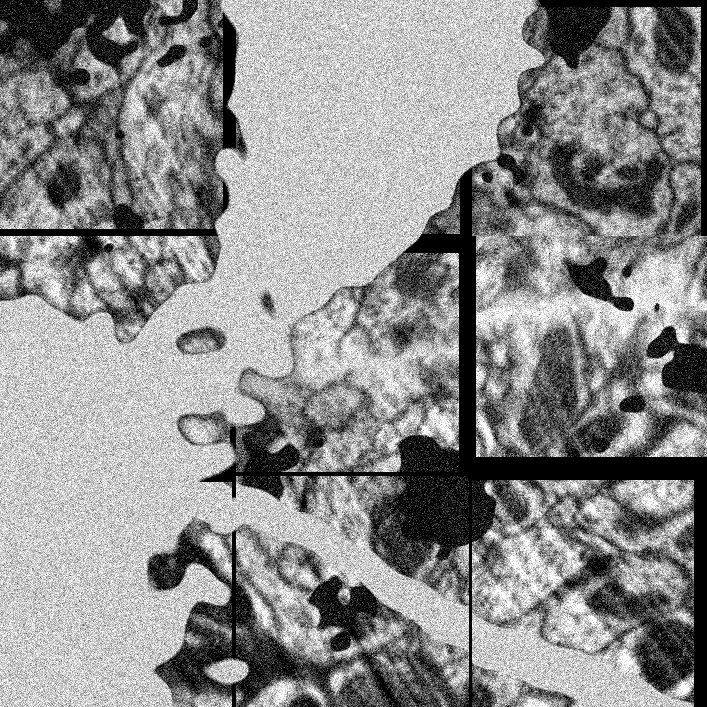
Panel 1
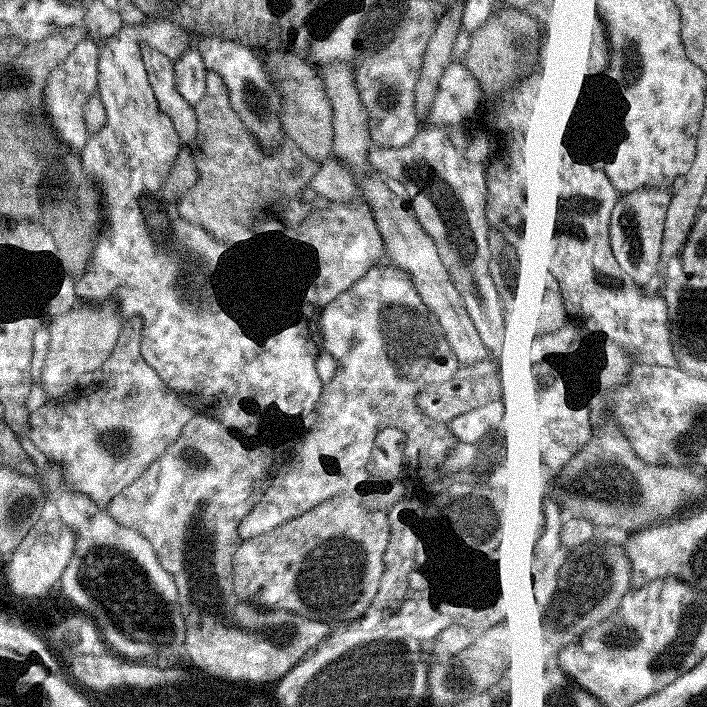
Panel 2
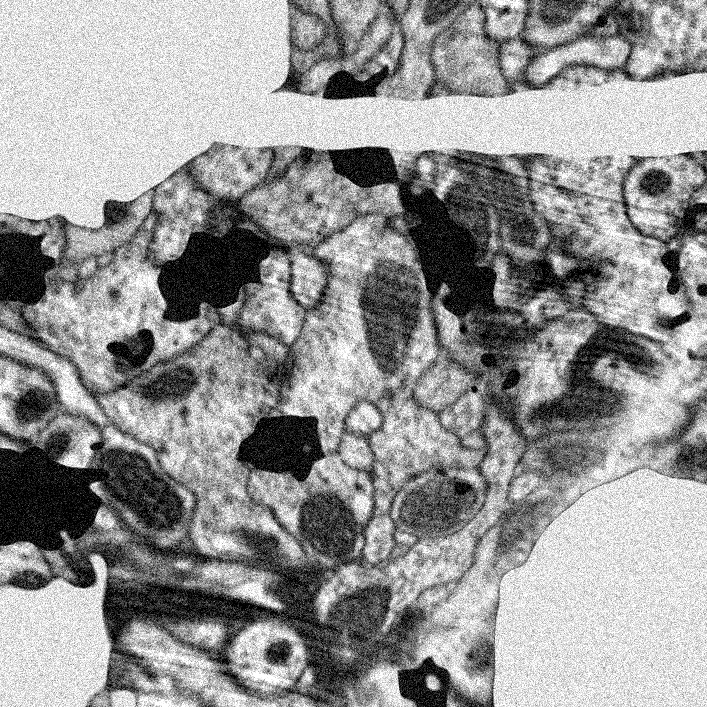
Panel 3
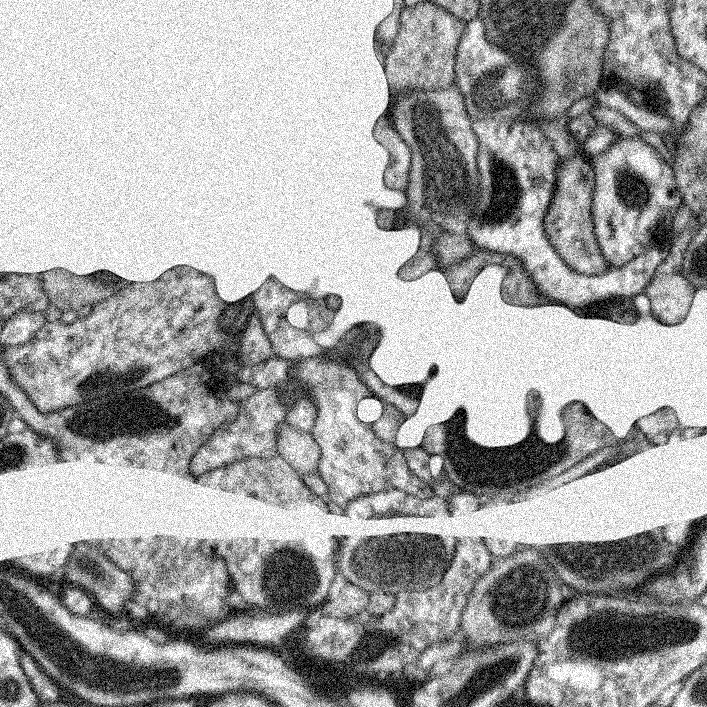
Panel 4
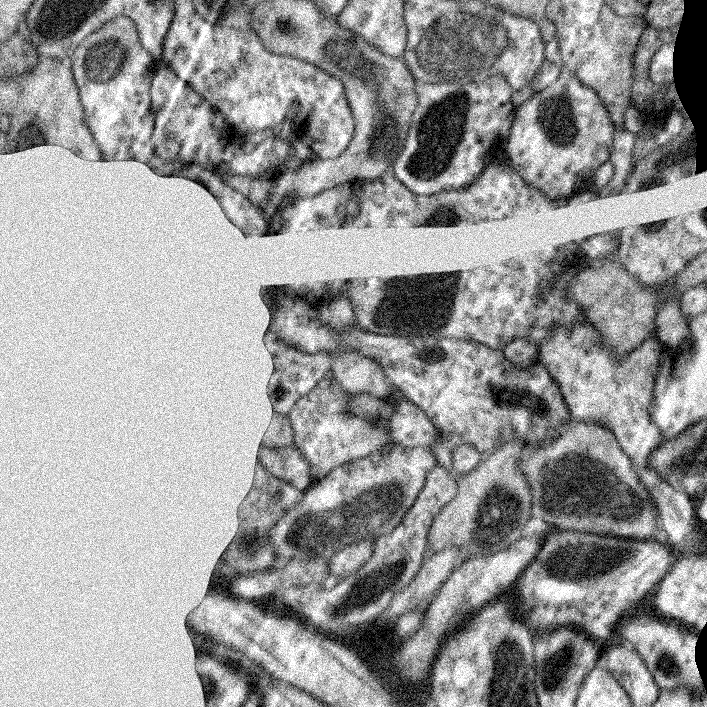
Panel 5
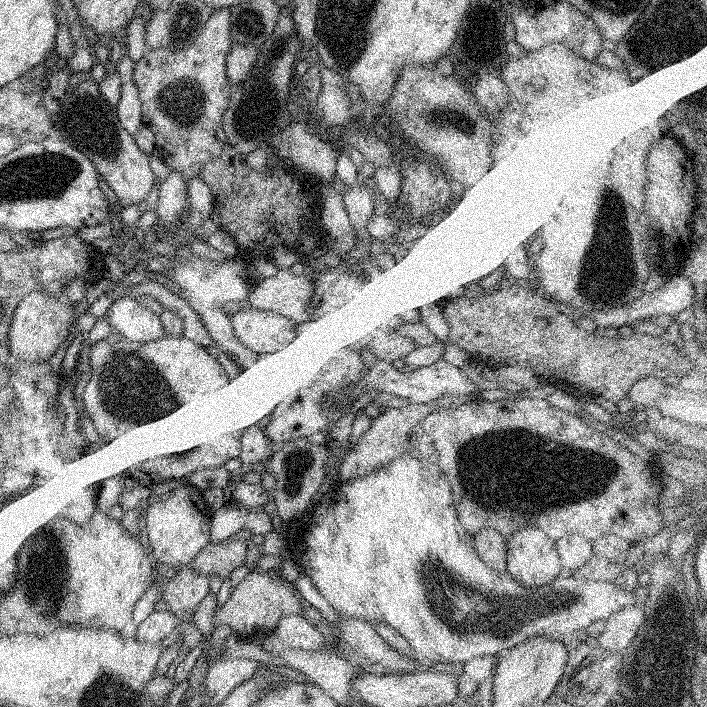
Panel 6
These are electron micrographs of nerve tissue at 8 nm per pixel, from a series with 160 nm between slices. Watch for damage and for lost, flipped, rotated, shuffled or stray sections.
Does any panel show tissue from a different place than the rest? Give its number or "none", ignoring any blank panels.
6

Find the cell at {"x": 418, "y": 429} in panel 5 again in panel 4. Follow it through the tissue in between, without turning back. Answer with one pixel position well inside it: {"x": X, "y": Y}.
{"x": 423, "y": 464}

